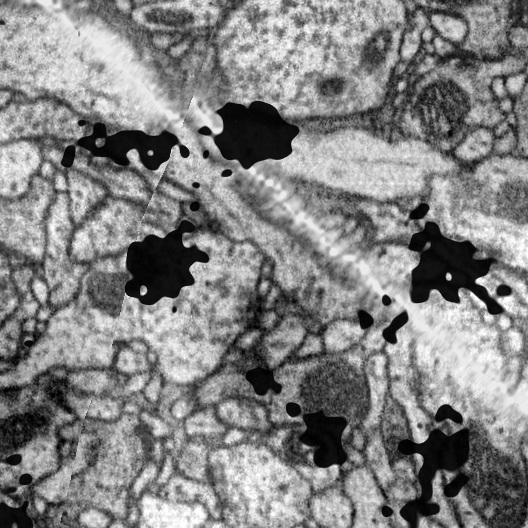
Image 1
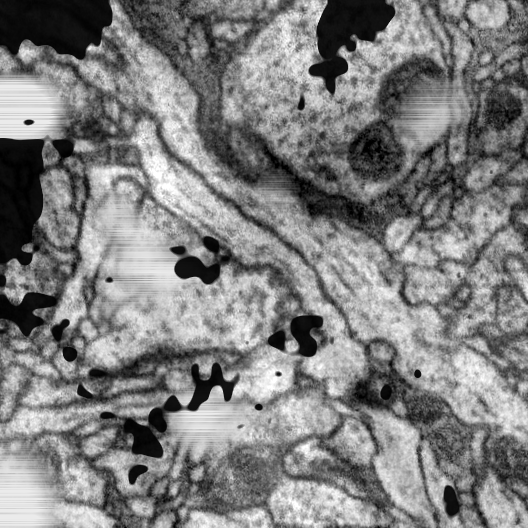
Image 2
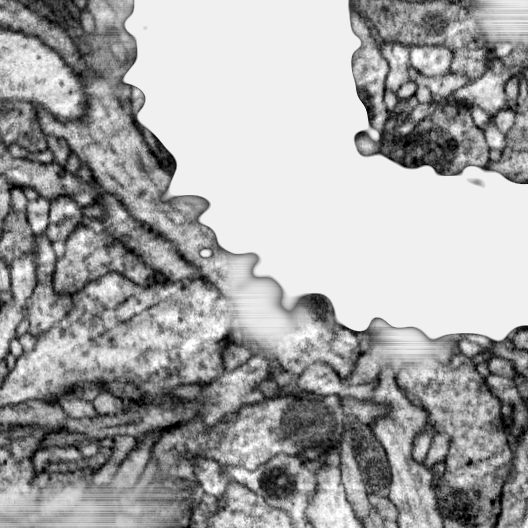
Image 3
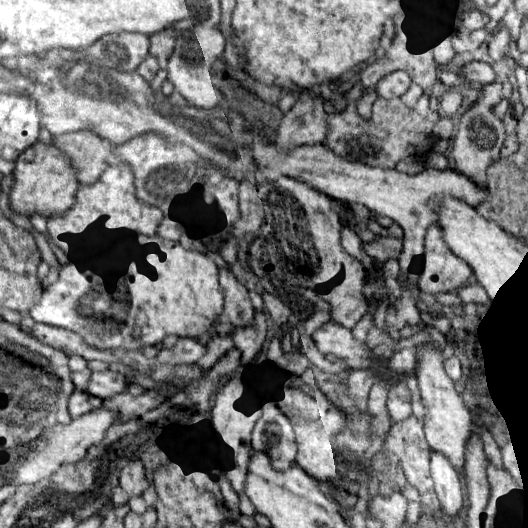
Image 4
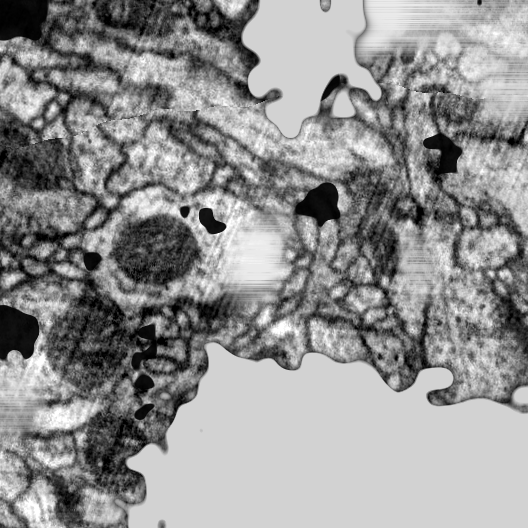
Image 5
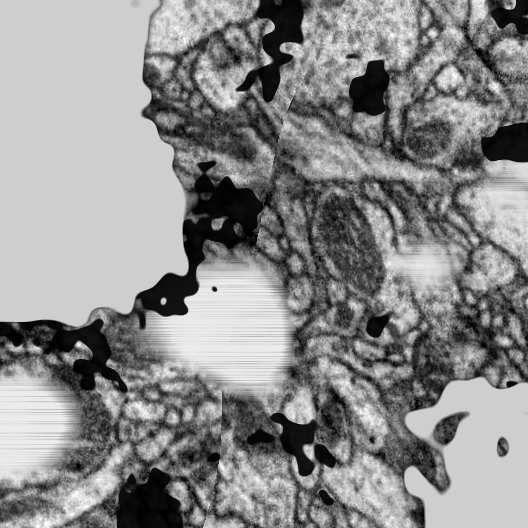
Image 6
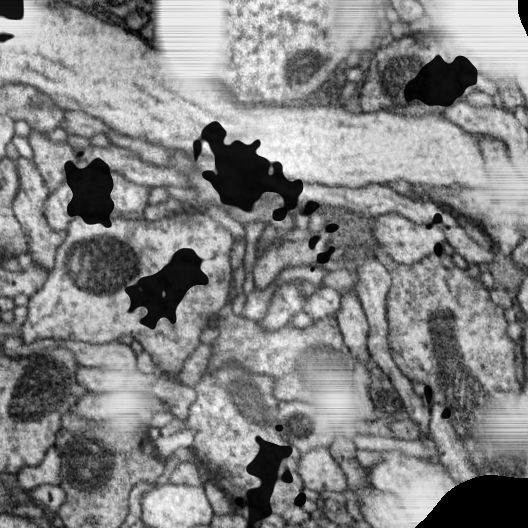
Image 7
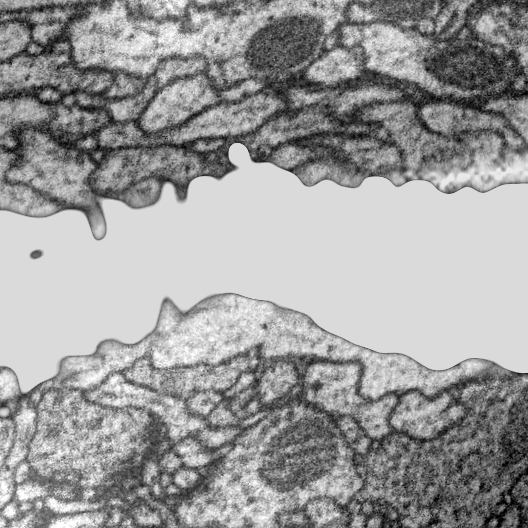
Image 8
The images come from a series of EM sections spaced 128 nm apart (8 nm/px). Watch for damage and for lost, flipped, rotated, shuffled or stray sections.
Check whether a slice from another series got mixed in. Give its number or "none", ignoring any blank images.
8

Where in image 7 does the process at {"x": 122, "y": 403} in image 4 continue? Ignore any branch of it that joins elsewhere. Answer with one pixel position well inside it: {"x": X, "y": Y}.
{"x": 96, "y": 380}

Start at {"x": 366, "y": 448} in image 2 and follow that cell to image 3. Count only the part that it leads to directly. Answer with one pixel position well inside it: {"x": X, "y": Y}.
{"x": 285, "y": 484}

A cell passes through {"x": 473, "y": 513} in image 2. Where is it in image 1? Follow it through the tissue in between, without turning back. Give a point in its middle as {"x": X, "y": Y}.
{"x": 377, "y": 457}

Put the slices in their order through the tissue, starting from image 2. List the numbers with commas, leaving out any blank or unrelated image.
2, 3, 1, 7, 5, 6, 4

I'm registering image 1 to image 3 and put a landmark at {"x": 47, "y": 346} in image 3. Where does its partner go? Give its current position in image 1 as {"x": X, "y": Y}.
{"x": 62, "y": 329}

